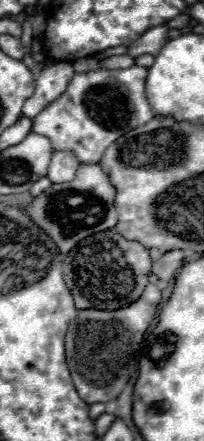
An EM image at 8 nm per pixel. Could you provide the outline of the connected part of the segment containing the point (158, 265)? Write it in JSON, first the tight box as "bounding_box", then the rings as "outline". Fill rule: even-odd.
{"bounding_box":[152,251,184,281],"outline":[[[168,251],[152,265],[152,273],[162,281],[170,281],[174,279],[176,271],[182,265],[184,265],[184,251]]]}

